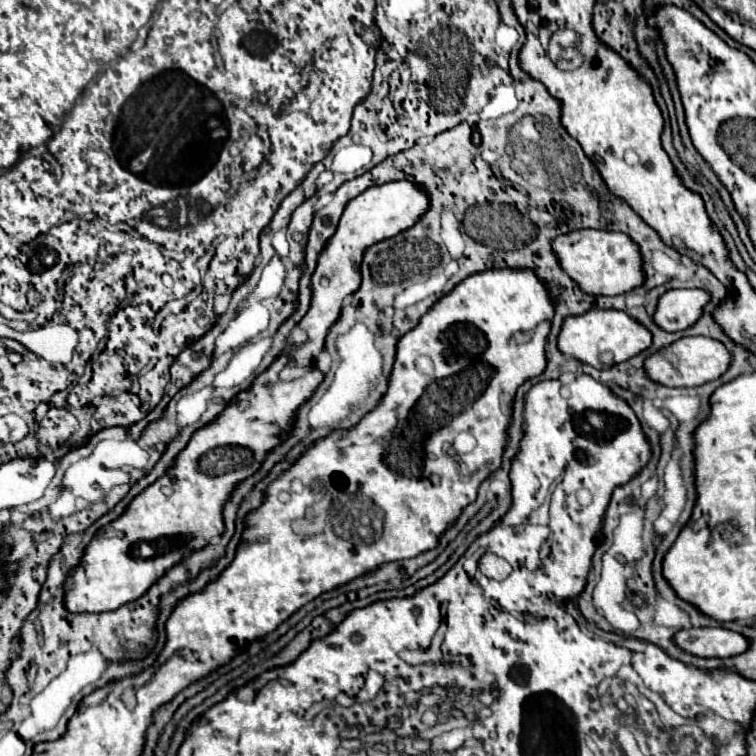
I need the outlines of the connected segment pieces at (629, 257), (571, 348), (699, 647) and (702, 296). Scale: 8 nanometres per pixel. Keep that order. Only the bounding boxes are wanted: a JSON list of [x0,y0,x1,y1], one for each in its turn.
[[552,229,646,295],[558,309,652,369],[674,627,750,657],[654,289,710,331]]

